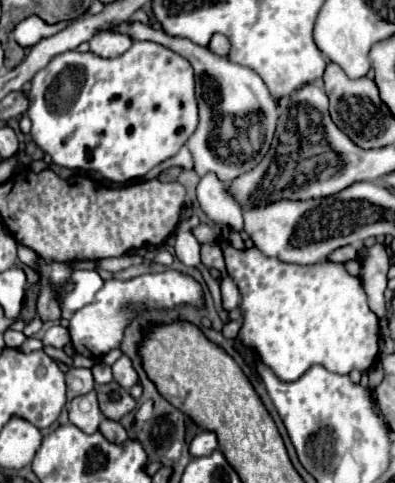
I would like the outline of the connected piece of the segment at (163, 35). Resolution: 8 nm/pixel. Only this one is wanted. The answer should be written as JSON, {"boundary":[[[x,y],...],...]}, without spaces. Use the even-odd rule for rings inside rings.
{"boundary":[[[123,21],[113,25],[109,31],[123,33],[133,41],[153,41],[171,51],[183,55],[195,69],[197,103],[199,103],[199,127],[187,141],[187,147],[195,161],[195,171],[203,177],[213,171],[219,181],[231,183],[241,173],[251,171],[267,153],[275,125],[277,125],[277,103],[267,91],[263,79],[249,67],[231,63],[225,57],[215,55],[207,47],[201,47],[185,37],[173,37],[165,29],[153,29],[141,21]]]}

